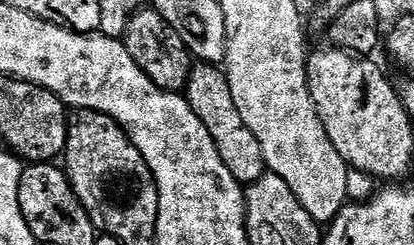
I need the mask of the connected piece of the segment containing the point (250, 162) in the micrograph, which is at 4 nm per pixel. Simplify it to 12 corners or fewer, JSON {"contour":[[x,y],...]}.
{"contour":[[195,64],[184,96],[224,167],[249,187],[267,172],[219,66]]}

